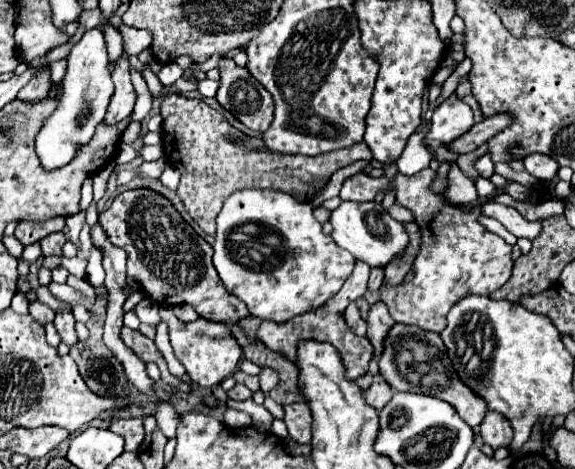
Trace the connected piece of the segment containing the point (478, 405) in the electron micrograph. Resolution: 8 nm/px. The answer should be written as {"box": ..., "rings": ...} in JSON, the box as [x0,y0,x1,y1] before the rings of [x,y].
{"box":[378,323,488,427],"rings":[[[394,323],[392,329],[388,331],[388,339],[384,339],[384,351],[378,363],[380,363],[380,375],[396,391],[422,393],[422,395],[448,401],[470,427],[478,427],[480,421],[484,419],[484,413],[488,411],[488,407],[484,407],[484,399],[480,399],[478,395],[472,395],[472,389],[460,383],[460,377],[456,375],[446,355],[446,347],[440,335],[436,335],[434,331],[420,331],[420,327]]]}

